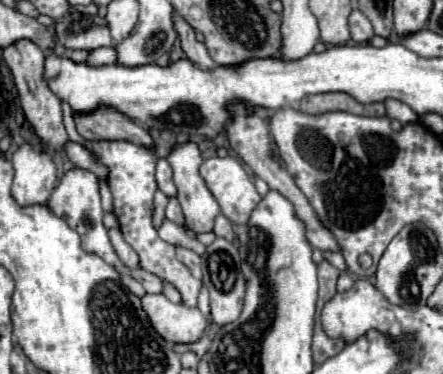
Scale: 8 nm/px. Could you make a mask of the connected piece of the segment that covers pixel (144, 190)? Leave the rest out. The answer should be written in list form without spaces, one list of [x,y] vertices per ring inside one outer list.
[[[126,140],[116,142],[90,142],[90,150],[98,156],[98,162],[104,164],[108,172],[108,186],[114,196],[114,214],[120,220],[120,230],[124,240],[140,256],[140,268],[160,276],[160,278],[194,278],[190,270],[176,258],[176,248],[158,238],[158,232],[152,226],[154,210],[154,192],[158,190],[154,172],[156,172],[156,154],[148,148],[136,146]]]

